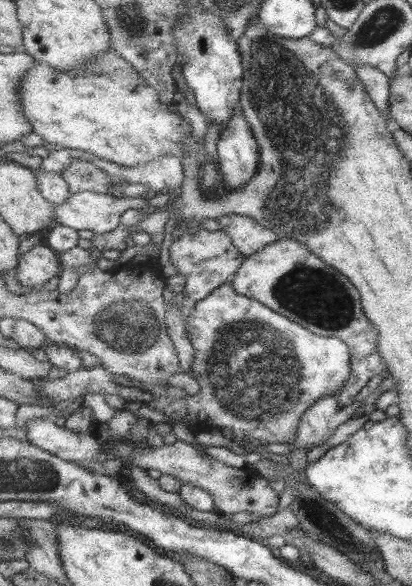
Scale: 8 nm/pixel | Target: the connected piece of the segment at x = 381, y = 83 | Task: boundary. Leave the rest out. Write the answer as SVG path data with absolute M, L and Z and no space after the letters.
M368 64L354 65L354 69L356 70L358 77L366 83L366 91L371 95L371 98L378 106L378 109L382 111L383 115L390 118L388 112L392 78L387 76L384 72L381 72L378 68Z

